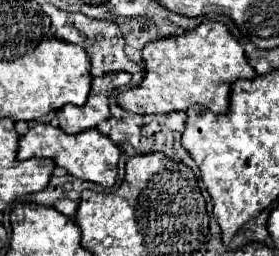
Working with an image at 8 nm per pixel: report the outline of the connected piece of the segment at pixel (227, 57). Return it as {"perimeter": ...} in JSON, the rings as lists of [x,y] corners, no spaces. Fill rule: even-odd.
{"perimeter":[[[202,22],[194,30],[182,34],[182,36],[170,36],[170,38],[158,38],[142,50],[144,60],[144,80],[130,90],[124,90],[118,94],[118,104],[134,114],[170,114],[178,110],[186,110],[192,104],[202,104],[214,114],[228,114],[230,112],[230,92],[232,84],[236,80],[252,80],[256,76],[256,70],[248,62],[244,48],[240,42],[230,34],[228,26],[224,22]]]}

